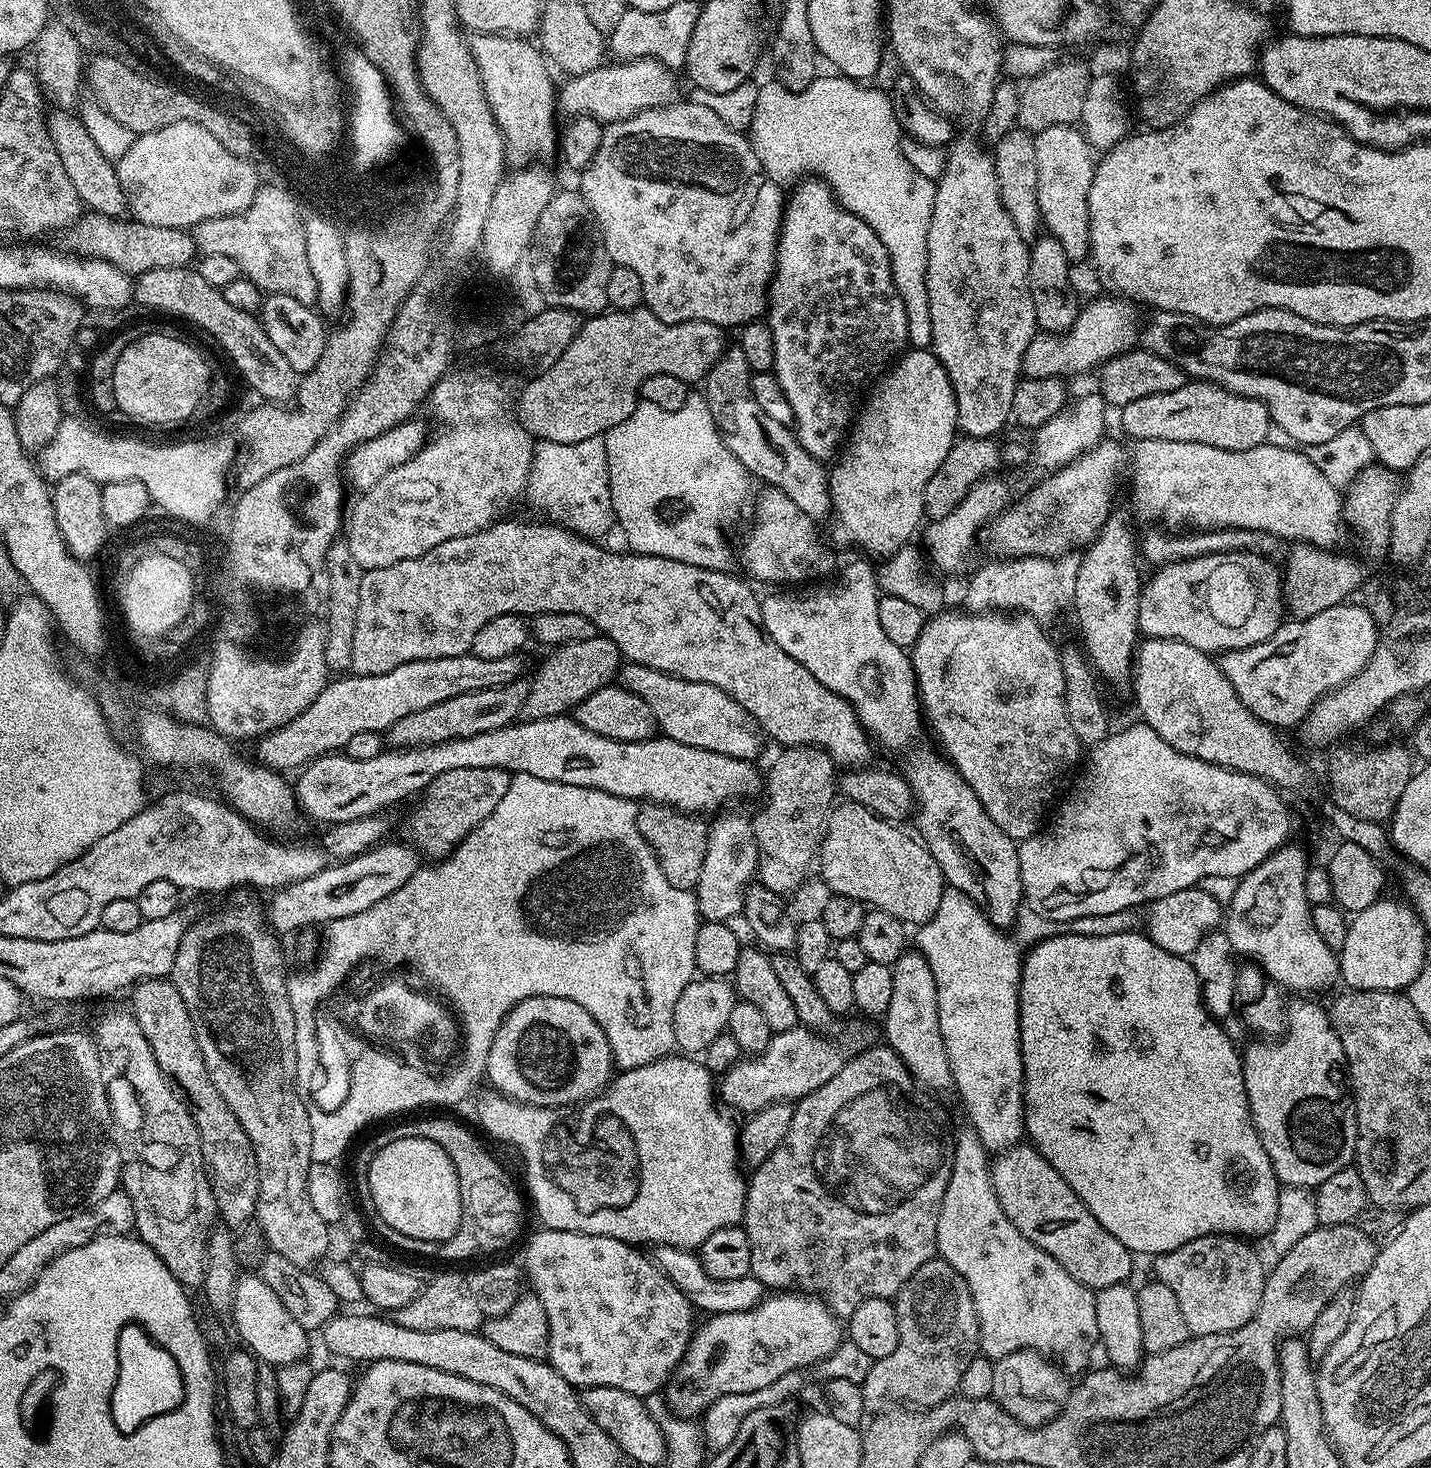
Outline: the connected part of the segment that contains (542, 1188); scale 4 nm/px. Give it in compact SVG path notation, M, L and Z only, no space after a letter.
M673 1054L650 1062L646 1066L625 1068L619 1074L613 1075L604 1091L599 1092L590 1100L583 1101L579 1106L543 1108L512 1100L495 1090L487 1091L479 1093L481 1096L476 1104L476 1116L480 1119L481 1126L494 1139L501 1140L504 1144L513 1144L520 1151L520 1156L524 1159L524 1180L528 1183L532 1204L536 1207L544 1228L553 1228L563 1232L581 1232L591 1236L609 1236L625 1240L627 1244L633 1246L644 1246L644 1243L648 1243L649 1246L665 1244L685 1250L696 1250L702 1242L706 1242L706 1238L710 1238L710 1234L714 1234L714 1230L731 1228L743 1221L746 1176L740 1173L742 1164L738 1147L738 1128L737 1125L732 1125L730 1117L720 1113L721 1105L714 1091L713 1073L709 1072L699 1059L688 1054Z

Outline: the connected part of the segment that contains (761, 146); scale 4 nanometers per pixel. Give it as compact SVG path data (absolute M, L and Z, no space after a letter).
M831 74L832 76L817 75L815 80L810 82L810 86L806 86L800 92L791 92L789 88L785 88L779 82L773 84L759 85L757 94L757 106L754 108L753 122L750 127L750 139L752 141L752 149L754 154L758 154L758 162L762 162L762 166L766 170L769 178L778 186L792 186L801 178L816 177L824 181L832 193L836 195L836 201L848 212L853 212L858 218L862 218L862 222L866 222L874 230L874 234L878 234L878 238L882 240L882 246L886 246L886 254L888 261L892 267L892 277L896 283L898 294L904 300L906 306L906 314L908 315L908 342L912 348L928 348L932 342L932 331L930 330L930 298L926 290L926 278L928 277L928 251L926 250L926 238L930 230L930 218L934 210L934 198L936 197L937 181L930 178L922 178L922 174L918 170L914 170L914 166L910 166L910 162L904 156L902 147L902 124L898 119L898 112L892 109L892 100L884 92L879 92L876 88L868 88L867 83L857 82L848 79L847 76L839 74Z

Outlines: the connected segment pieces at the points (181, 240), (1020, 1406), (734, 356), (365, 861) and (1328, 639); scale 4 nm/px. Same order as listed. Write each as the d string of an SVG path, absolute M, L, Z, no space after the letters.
M97 212L81 215L78 221L79 228L80 245L74 248L75 255L105 260L107 264L127 272L132 278L155 268L187 268L198 256L196 241L187 231L178 228L141 224L132 218L113 219Z
M1025 1350L1006 1354L1002 1359L995 1361L991 1367L991 1399L1000 1404L1002 1410L1009 1412L1018 1422L1030 1428L1038 1428L1041 1424L1053 1420L1068 1400L1069 1377L1059 1364L1047 1356L1041 1356L1038 1352Z
M738 346L725 347L720 361L702 381L702 395L710 406L710 414L714 414L714 426L749 477L765 480L765 485L786 494L802 514L817 522L823 521L832 506L832 496L826 491L829 469L801 446L789 425L774 422L774 418L758 406L752 397L752 377L746 354L742 354Z
M381 842L349 860L329 863L318 874L279 889L268 908L266 904L266 920L272 931L294 934L307 926L316 926L312 924L324 926L330 920L362 914L362 910L370 910L374 902L382 902L382 898L394 894L394 890L401 888L422 866L422 856L408 842L388 843Z
M1352 603L1330 606L1330 610L1322 610L1322 614L1314 614L1314 618L1309 620L1289 619L1281 623L1280 628L1270 638L1254 646L1225 652L1219 657L1222 674L1229 679L1238 698L1260 720L1280 730L1290 727L1291 724L1299 725L1324 695L1357 676L1367 666L1378 643L1378 623L1364 604L1362 606Z

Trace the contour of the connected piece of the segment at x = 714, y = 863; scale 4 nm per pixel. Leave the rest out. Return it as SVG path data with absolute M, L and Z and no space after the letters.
M727 812L711 821L706 862L702 862L702 874L694 889L696 910L704 920L728 922L731 916L739 917L744 910L744 889L758 872L758 849L749 817Z

